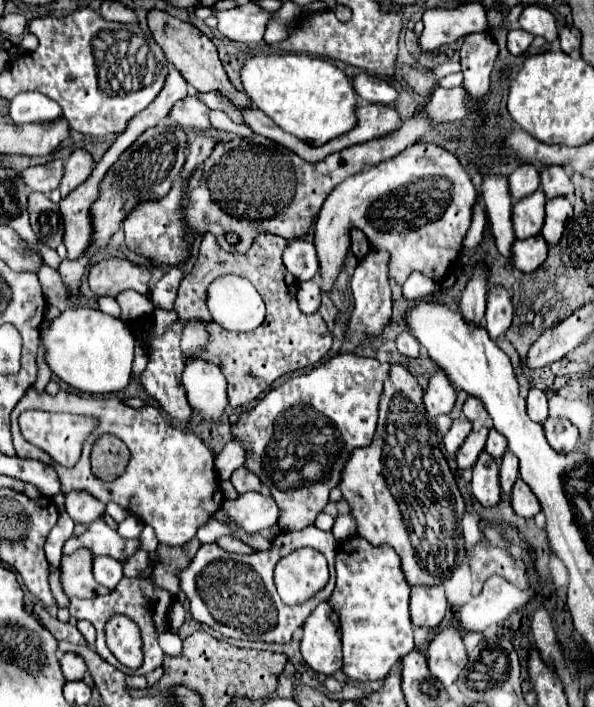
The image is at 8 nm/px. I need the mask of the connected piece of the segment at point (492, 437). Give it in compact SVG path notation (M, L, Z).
M489 430L489 438L487 438L487 444L485 444L485 452L491 454L495 460L499 460L507 450L507 444L505 444L505 436L501 436L497 430Z

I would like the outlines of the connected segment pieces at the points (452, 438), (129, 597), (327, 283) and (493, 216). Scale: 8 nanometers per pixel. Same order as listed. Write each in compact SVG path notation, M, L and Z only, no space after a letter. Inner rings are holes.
M459 418L459 420L453 422L451 430L449 430L447 436L443 438L445 448L447 448L447 452L449 452L451 456L455 456L457 448L465 442L465 438L469 436L469 432L471 432L471 422L469 422L469 420L461 420L461 418Z
M123 578L119 582L119 586L107 594L107 596L97 596L97 598L73 598L71 600L71 616L75 616L77 620L87 620L95 626L96 630L96 651L105 656L107 662L111 662L117 670L125 672L125 674L149 674L151 670L155 670L157 666L163 664L163 650L159 648L159 642L157 642L157 636L165 630L169 630L169 624L167 624L167 610L173 602L173 596L169 592L165 592L163 588L157 588L153 586L153 580L151 578ZM115 614L125 614L129 616L131 620L135 620L135 624L139 626L141 630L141 640L143 640L143 664L131 672L127 670L125 666L119 664L119 660L113 656L111 650L107 648L105 641L105 624L111 616Z
M417 142L393 160L349 176L327 196L315 224L315 248L323 274L321 290L331 290L331 280L344 264L350 251L347 232L351 228L363 230L373 250L389 252L389 278L399 286L411 272L421 272L441 284L459 260L475 198L477 190L459 158L429 142Z
M483 174L481 196L483 196L485 208L487 208L487 218L489 218L491 232L495 236L497 250L505 258L511 258L511 248L517 238L515 238L513 222L511 222L513 198L509 196L507 176Z

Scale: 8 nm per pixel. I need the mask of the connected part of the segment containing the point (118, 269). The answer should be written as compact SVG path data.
M103 260L89 270L89 286L95 296L117 296L127 288L147 294L147 284L149 270L139 268L127 260Z

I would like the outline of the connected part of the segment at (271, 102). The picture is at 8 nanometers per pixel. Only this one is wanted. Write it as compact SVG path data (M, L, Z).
M269 54L245 62L241 80L247 96L279 128L311 146L323 146L353 130L357 96L351 80L335 64L309 54Z

